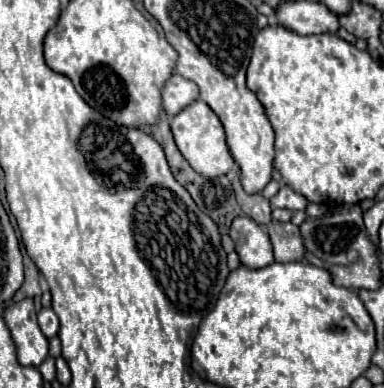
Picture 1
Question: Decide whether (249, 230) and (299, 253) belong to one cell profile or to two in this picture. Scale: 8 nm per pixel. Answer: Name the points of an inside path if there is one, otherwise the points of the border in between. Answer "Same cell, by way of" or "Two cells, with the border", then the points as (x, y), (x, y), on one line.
Two cells, with the border (266, 229), (268, 232), (269, 239), (271, 240), (271, 245), (273, 246), (275, 262)

